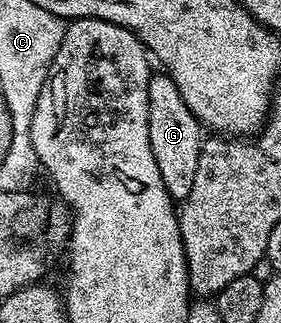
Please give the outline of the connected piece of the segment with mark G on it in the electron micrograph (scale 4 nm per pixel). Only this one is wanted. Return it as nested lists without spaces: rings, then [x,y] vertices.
[[[163,71],[153,72],[148,79],[148,126],[150,127],[150,151],[154,151],[154,163],[158,165],[158,175],[162,177],[162,187],[172,196],[173,202],[183,203],[190,195],[194,183],[194,174],[198,171],[198,155],[202,144],[202,126],[200,121],[186,107],[174,79]]]

